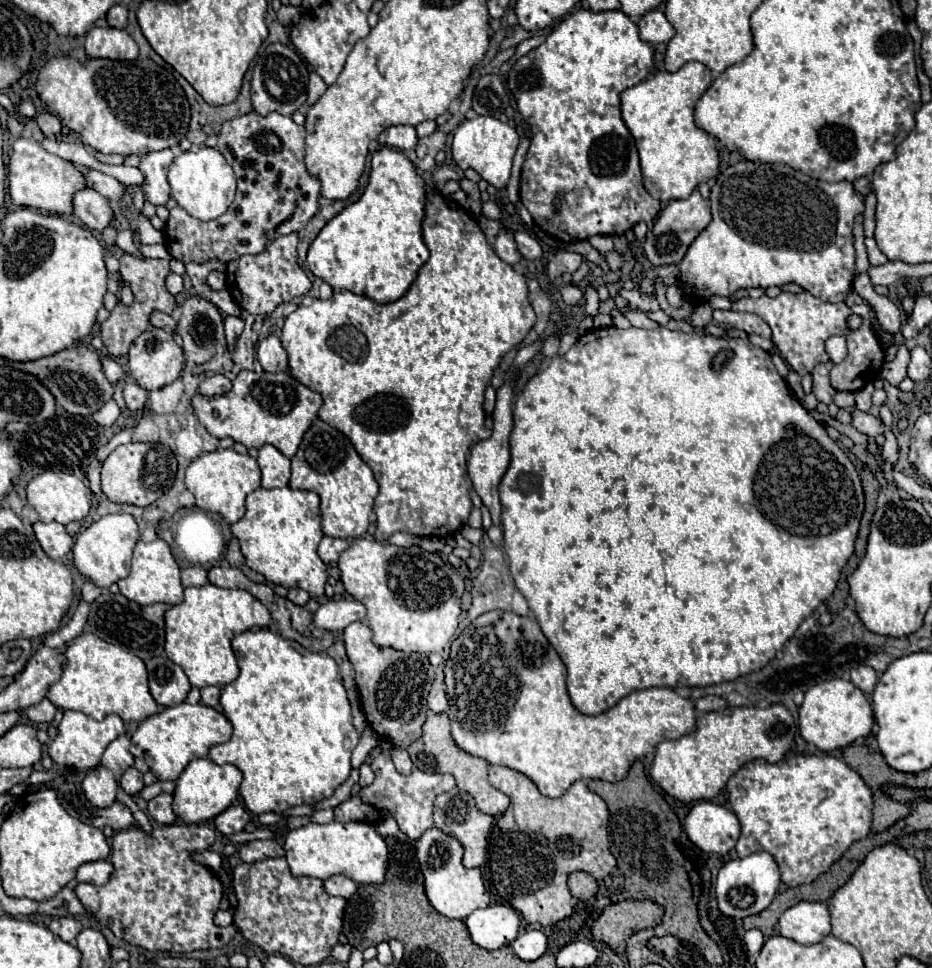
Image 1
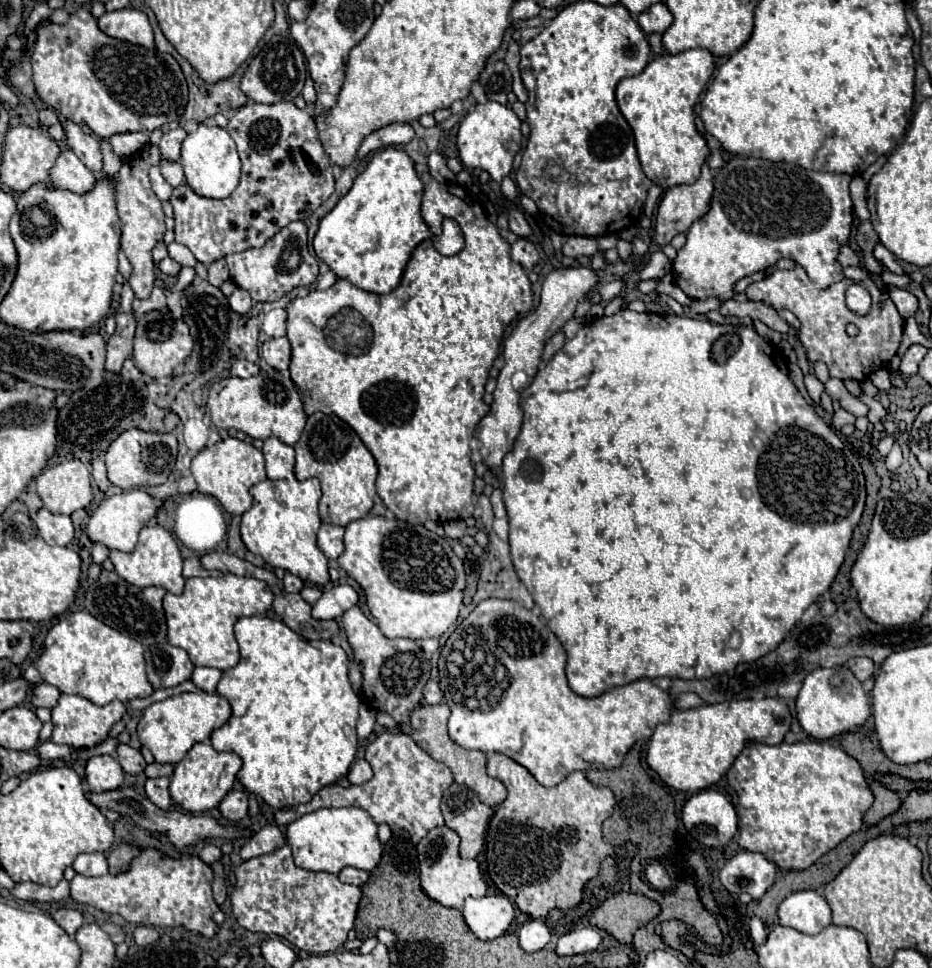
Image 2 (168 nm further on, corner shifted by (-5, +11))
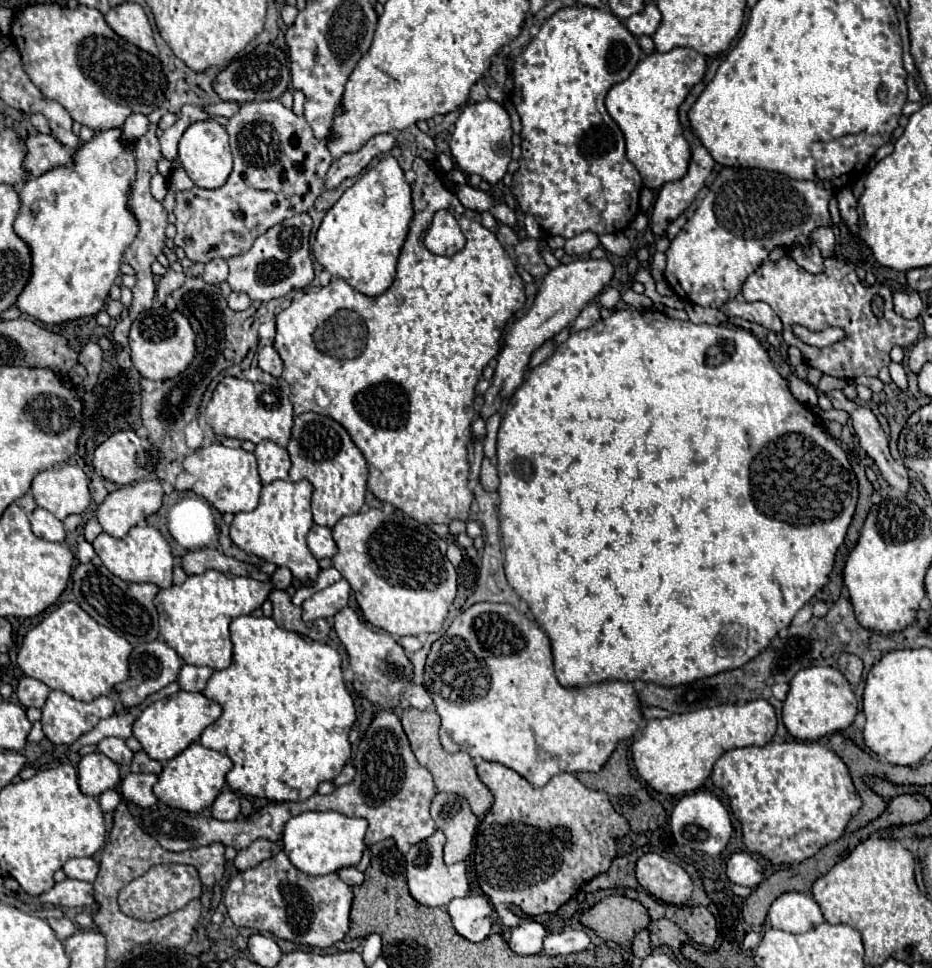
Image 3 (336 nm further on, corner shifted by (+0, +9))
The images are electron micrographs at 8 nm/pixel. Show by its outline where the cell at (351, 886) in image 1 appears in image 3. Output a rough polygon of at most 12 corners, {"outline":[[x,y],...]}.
{"outline":[[355,867],[339,871],[341,881],[349,887],[363,883],[363,873]]}

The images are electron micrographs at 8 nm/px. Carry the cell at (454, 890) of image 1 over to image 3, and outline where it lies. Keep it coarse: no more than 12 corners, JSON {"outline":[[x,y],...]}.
{"outline":[[435,831],[405,855],[407,889],[427,907],[469,893],[465,863],[443,863]]}

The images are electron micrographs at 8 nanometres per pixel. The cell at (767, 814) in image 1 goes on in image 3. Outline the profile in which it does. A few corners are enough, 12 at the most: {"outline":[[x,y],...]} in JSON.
{"outline":[[817,741],[729,749],[711,781],[747,849],[797,865],[861,807]]}

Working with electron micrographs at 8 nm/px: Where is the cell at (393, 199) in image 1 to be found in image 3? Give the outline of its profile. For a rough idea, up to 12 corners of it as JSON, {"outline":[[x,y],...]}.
{"outline":[[393,155],[327,211],[315,259],[389,289],[413,217]]}

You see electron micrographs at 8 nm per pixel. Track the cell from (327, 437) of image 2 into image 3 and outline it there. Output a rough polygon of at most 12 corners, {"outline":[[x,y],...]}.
{"outline":[[319,413],[295,417],[293,481],[313,485],[317,525],[361,511],[363,453]]}

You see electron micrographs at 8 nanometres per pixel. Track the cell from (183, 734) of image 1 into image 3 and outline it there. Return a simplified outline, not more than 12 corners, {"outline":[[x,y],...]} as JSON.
{"outline":[[179,691],[151,703],[133,725],[161,763],[195,743],[221,707]]}

